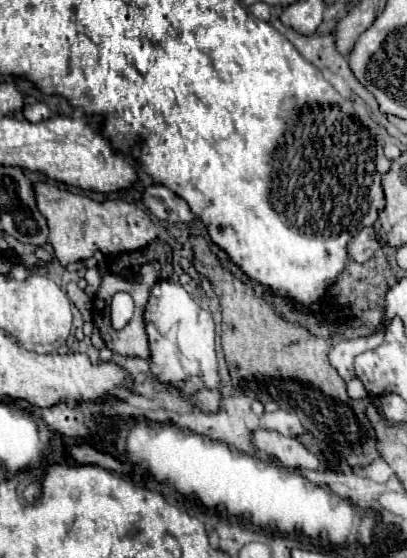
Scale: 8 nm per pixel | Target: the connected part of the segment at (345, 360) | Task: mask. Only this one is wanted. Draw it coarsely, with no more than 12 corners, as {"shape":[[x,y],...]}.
{"shape":[[383,332],[339,342],[329,352],[331,366],[349,382],[357,354],[377,348]]}

